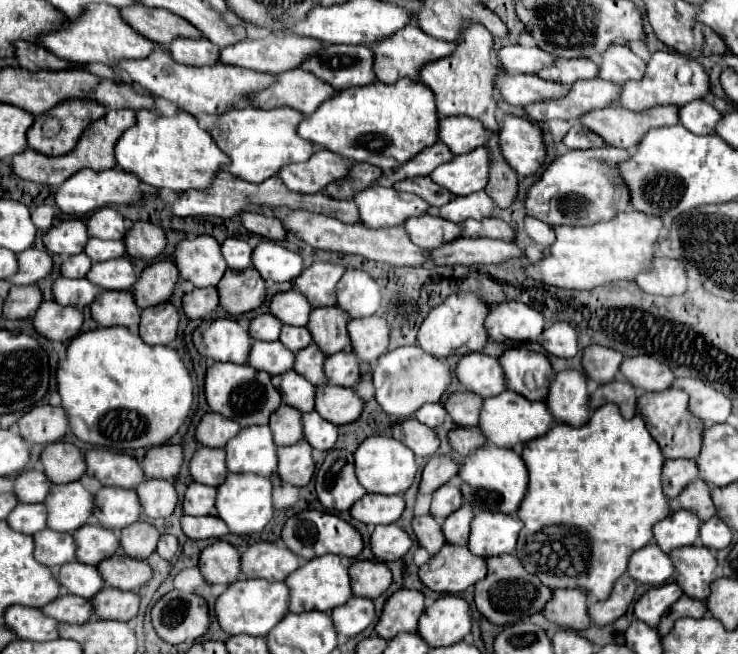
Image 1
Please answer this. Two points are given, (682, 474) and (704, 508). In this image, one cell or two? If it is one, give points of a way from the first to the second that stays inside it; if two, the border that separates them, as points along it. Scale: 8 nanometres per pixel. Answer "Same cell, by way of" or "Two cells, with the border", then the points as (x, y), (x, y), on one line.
Two cells, with the border (670, 500), (678, 498), (678, 496), (683, 492), (683, 489), (687, 487), (689, 483), (692, 483), (695, 479), (699, 478)

